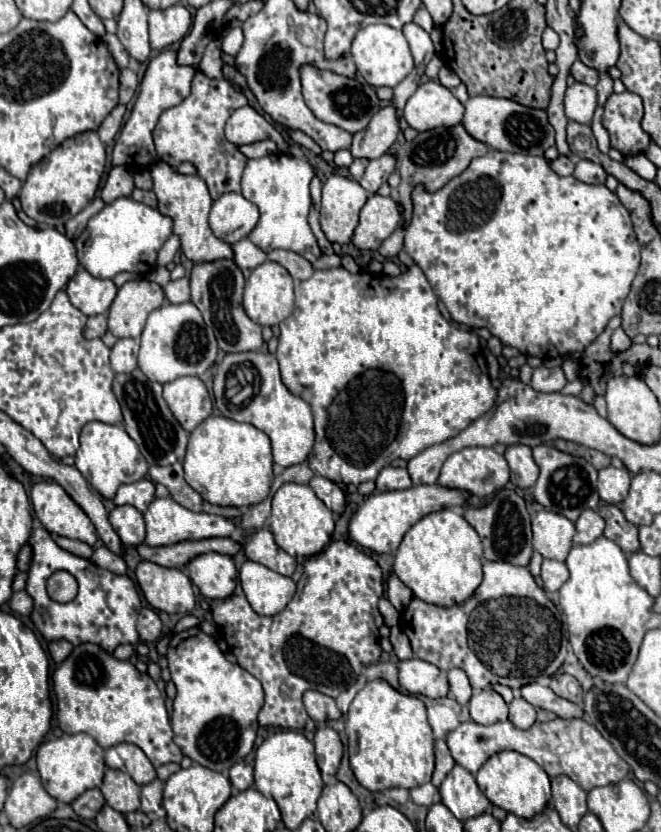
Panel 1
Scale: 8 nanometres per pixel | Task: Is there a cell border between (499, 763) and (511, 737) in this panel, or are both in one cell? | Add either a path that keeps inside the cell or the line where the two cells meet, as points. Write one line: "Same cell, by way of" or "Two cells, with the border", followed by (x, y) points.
Two cells, with the border (475, 775), (486, 763), (486, 760), (489, 760), (490, 756), (498, 754), (498, 752), (511, 750), (532, 759)

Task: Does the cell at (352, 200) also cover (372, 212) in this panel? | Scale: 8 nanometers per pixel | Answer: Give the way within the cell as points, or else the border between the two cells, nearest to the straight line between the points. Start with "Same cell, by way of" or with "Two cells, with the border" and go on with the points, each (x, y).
Two cells, with the border (351, 243), (354, 232), (359, 224), (360, 212), (368, 201), (369, 195)

